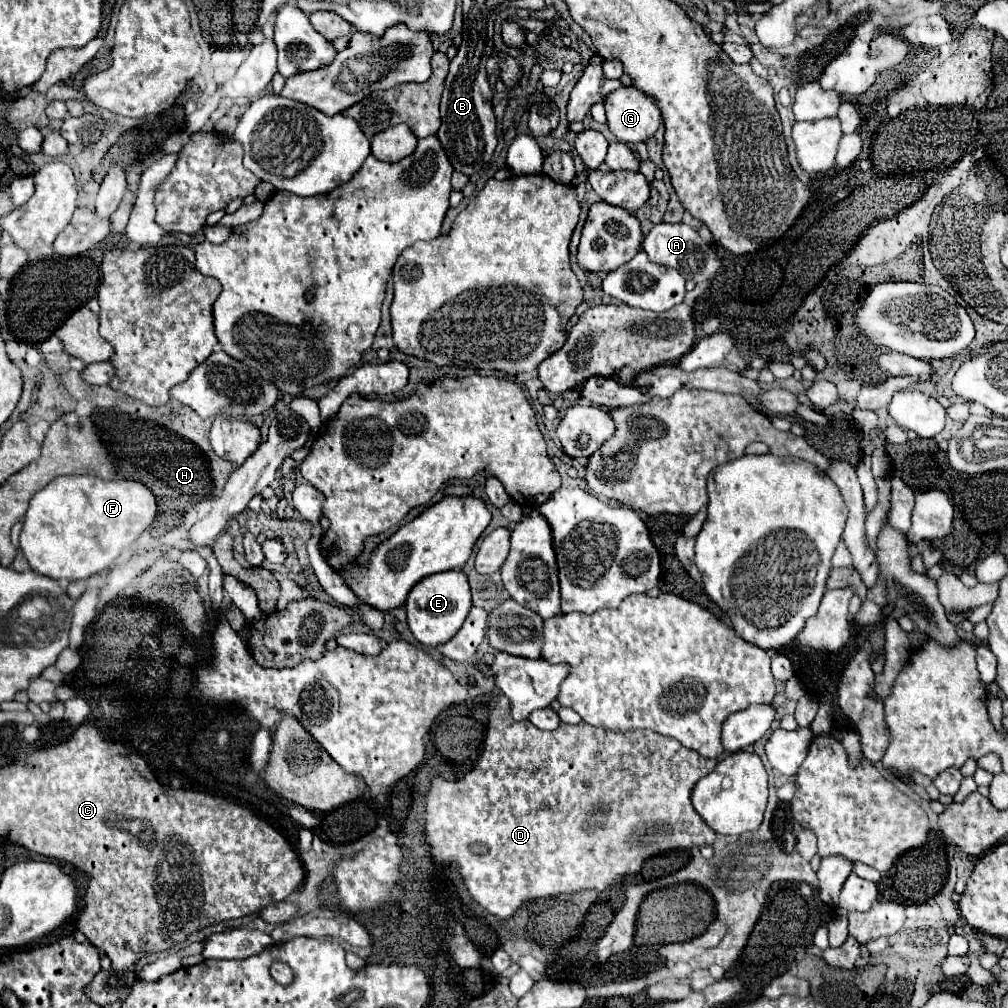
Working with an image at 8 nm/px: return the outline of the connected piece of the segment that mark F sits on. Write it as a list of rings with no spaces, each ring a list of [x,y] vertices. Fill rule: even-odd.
[[[64,475],[50,481],[44,489],[40,489],[26,511],[24,529],[20,535],[20,549],[26,555],[30,567],[40,575],[50,579],[88,579],[92,575],[100,575],[112,569],[112,565],[126,553],[134,541],[154,523],[158,515],[158,499],[156,495],[138,481],[130,479],[100,479],[94,475]]]

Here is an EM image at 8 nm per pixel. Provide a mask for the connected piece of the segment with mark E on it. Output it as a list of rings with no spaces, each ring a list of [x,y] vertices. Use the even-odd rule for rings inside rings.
[[[444,571],[440,575],[428,575],[428,579],[422,579],[420,583],[416,583],[416,587],[412,587],[412,595],[408,595],[406,599],[408,627],[422,645],[438,647],[450,641],[456,631],[460,631],[470,607],[470,585],[462,571]]]

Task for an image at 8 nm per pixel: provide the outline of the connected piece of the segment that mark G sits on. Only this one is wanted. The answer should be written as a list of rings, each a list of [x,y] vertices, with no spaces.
[[[636,87],[612,91],[606,99],[606,115],[612,135],[622,143],[640,143],[656,135],[662,125],[658,103]]]

